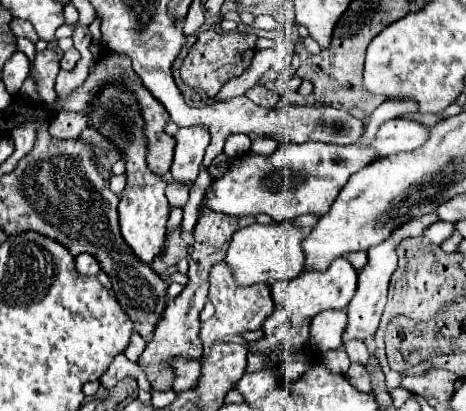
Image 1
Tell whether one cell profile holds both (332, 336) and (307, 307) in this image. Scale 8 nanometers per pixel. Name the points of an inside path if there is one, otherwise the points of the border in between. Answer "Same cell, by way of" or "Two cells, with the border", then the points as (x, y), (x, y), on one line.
Two cells, with the border (315, 354), (310, 346), (310, 325), (313, 321), (313, 318), (322, 311), (332, 309), (347, 310)

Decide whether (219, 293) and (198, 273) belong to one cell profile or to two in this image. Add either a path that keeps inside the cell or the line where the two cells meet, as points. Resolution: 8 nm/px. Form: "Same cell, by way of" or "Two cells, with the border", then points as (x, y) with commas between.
Two cells, with the border (208, 300), (210, 271), (212, 270), (212, 267), (214, 265), (224, 262)

